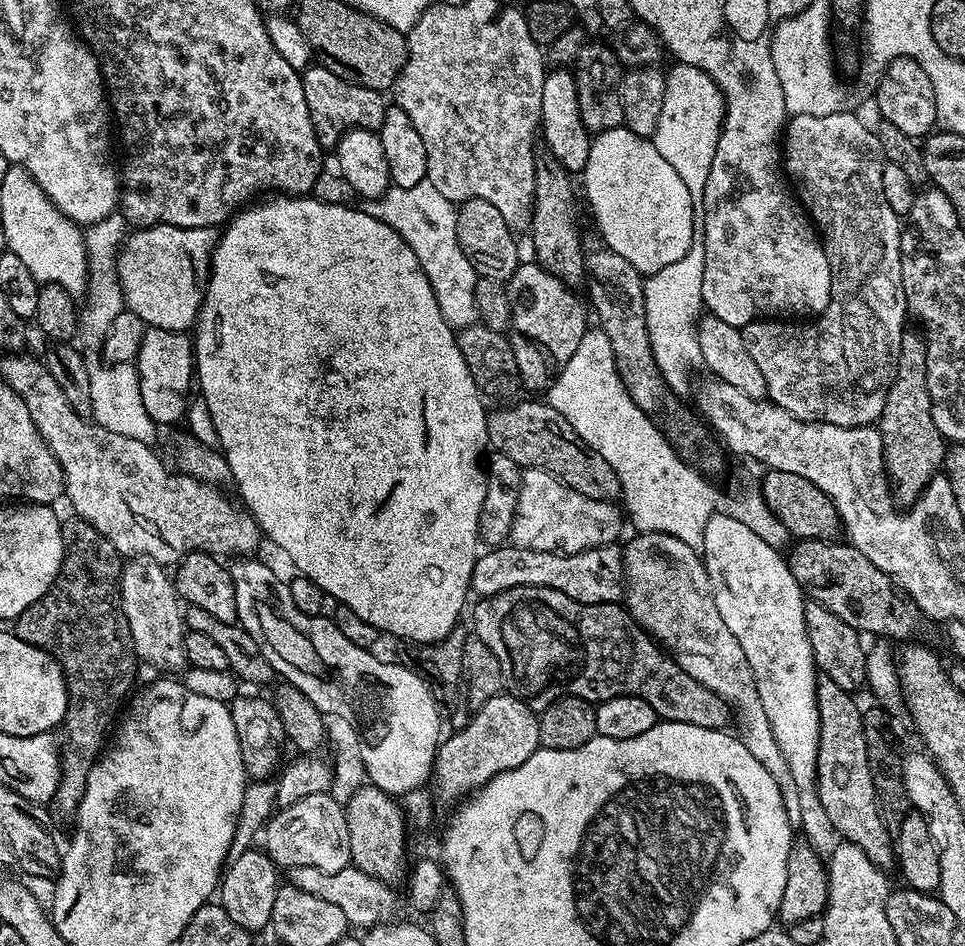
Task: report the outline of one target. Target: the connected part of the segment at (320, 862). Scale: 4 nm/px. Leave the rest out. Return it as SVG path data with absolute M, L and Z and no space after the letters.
M328 792L310 794L310 798L294 802L294 806L280 808L263 829L263 840L263 851L268 853L280 870L294 866L314 866L314 870L337 872L352 863L344 809L341 801L336 801Z

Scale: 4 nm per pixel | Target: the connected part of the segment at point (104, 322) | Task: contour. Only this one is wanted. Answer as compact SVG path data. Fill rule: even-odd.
M113 214L102 218L97 224L87 225L84 232L84 245L88 255L88 286L83 297L82 311L79 313L79 331L84 334L88 344L99 345L106 330L120 312L125 311L124 295L120 293L120 283L116 273L116 257L120 254L120 245L126 235L126 221L123 215Z

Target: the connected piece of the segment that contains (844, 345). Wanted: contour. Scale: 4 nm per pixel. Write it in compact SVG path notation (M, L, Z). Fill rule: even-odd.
M845 110L842 112L835 112L834 114L826 114L825 116L815 116L814 114L802 114L801 116L793 116L787 121L786 127L782 133L782 168L786 173L787 179L790 181L791 187L794 189L795 195L798 197L801 204L804 205L804 211L808 213L813 224L816 225L821 233L821 239L824 242L824 249L826 250L826 258L832 267L832 297L826 306L826 310L815 317L811 322L785 322L780 318L761 318L750 322L743 328L744 341L746 342L746 350L750 350L750 358L754 358L754 366L758 366L758 370L762 370L762 378L766 378L766 390L768 391L767 399L771 403L778 405L782 410L786 410L790 414L794 414L794 418L805 420L806 422L818 422L819 424L833 424L834 426L846 426L847 428L863 428L871 425L873 422L879 421L882 414L882 406L886 406L886 398L888 391L892 385L892 379L896 373L898 366L898 354L902 346L902 338L906 331L904 325L904 316L908 312L908 302L904 299L904 287L902 286L902 270L900 269L900 233L902 231L901 217L894 214L894 210L890 210L890 206L886 203L886 194L882 194L882 170L885 166L884 151L882 150L882 142L879 135L875 131L872 132L859 120L858 117L852 113L852 110Z

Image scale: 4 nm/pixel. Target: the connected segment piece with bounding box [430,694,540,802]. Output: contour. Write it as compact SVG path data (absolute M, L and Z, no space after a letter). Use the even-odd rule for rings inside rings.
M511 694L490 698L471 713L472 721L460 728L452 737L441 739L436 749L436 763L430 777L436 783L436 796L440 800L463 801L481 788L490 778L514 766L522 766L530 754L540 747L538 716L524 701Z

